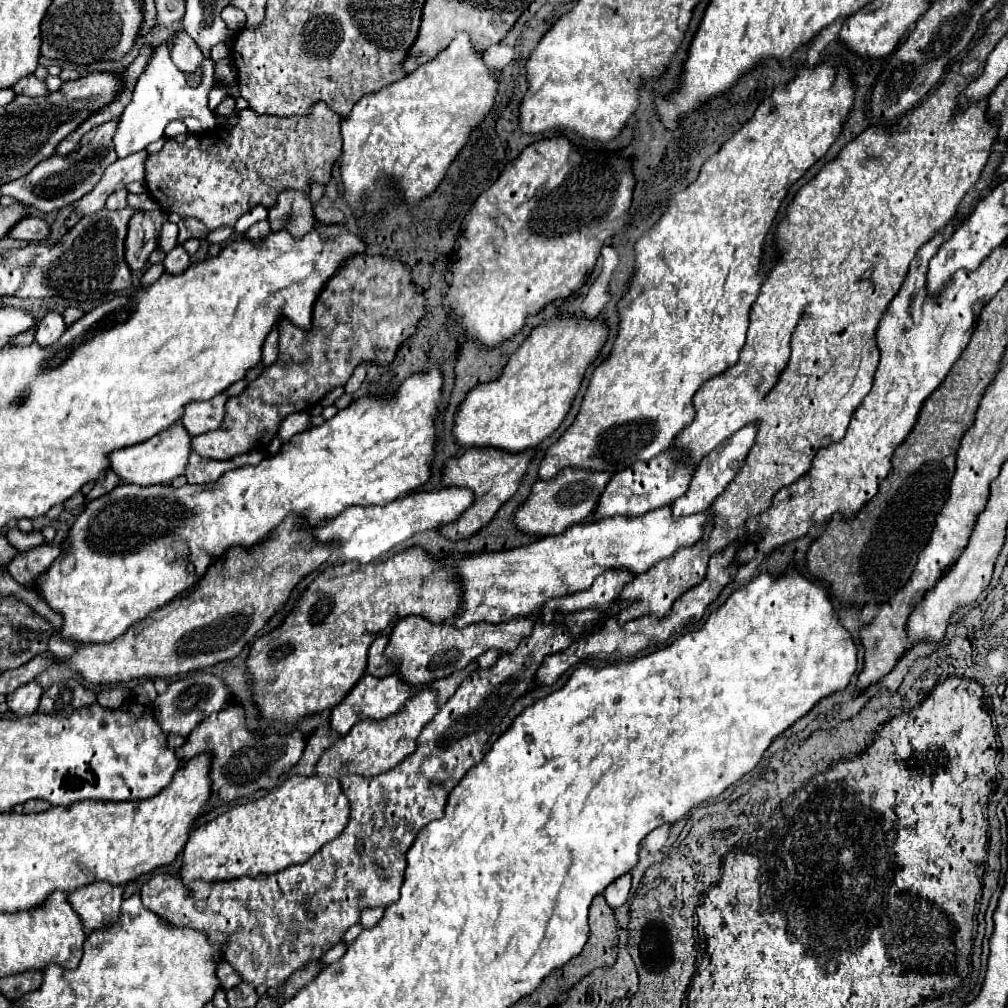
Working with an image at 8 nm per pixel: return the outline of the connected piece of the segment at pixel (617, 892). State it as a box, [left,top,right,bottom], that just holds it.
[603,873,631,909]

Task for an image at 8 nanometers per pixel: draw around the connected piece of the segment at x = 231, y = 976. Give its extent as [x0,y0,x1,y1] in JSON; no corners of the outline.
[217,961,242,991]

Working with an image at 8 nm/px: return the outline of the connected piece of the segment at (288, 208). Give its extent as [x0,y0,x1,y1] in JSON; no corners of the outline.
[269,189,313,237]

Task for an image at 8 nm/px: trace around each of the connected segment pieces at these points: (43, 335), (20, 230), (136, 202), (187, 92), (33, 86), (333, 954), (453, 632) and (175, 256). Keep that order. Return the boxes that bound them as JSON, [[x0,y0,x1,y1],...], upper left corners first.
[[35,313,67,347],[11,217,51,241],[129,191,159,213],[113,33,215,157],[13,75,49,97],[321,943,347,965],[385,615,539,685],[165,245,191,273]]

